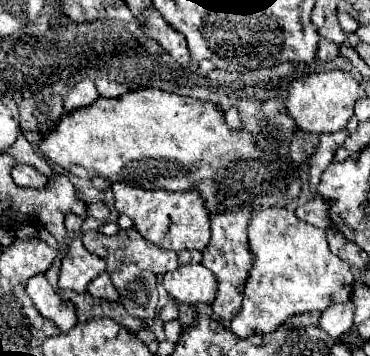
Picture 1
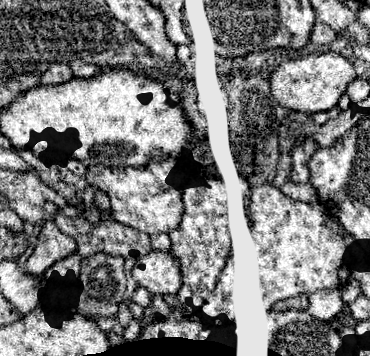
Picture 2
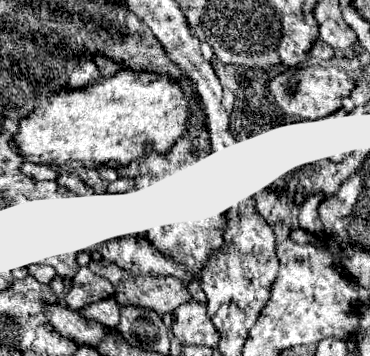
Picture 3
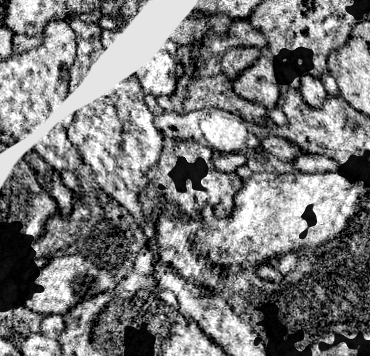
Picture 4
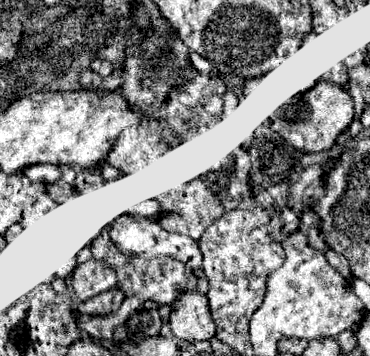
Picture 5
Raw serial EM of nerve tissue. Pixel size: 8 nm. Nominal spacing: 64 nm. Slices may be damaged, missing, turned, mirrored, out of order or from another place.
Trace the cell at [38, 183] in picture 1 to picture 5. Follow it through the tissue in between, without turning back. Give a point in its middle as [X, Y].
[49, 174]

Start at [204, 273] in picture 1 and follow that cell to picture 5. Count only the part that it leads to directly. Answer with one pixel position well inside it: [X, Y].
[191, 319]

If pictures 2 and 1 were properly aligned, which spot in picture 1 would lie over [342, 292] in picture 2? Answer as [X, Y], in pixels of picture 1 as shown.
[347, 313]

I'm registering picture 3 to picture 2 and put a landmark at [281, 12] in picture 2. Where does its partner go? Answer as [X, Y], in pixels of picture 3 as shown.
[283, 22]

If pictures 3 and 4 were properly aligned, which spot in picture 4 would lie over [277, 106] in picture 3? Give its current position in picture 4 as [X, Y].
[93, 265]

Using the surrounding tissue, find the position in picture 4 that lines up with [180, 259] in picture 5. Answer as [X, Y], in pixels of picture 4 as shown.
[173, 118]

